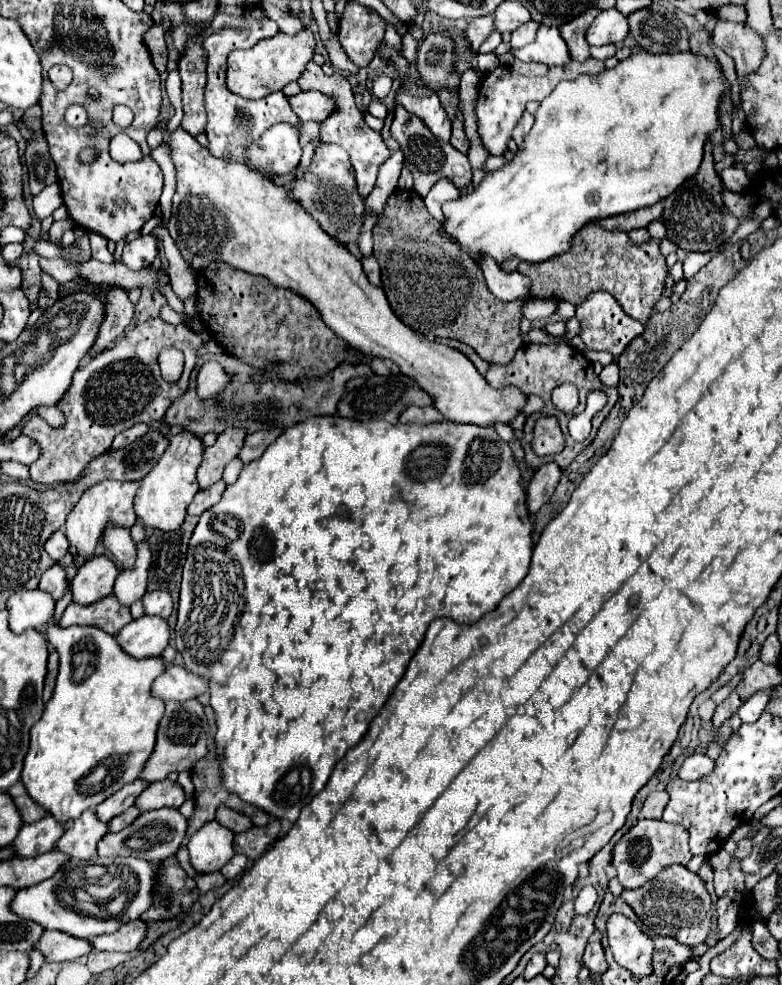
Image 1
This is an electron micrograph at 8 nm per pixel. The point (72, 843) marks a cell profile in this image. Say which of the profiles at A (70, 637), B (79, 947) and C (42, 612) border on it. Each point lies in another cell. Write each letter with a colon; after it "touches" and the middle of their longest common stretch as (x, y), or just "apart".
A: touches (79, 815)
B: apart
C: apart

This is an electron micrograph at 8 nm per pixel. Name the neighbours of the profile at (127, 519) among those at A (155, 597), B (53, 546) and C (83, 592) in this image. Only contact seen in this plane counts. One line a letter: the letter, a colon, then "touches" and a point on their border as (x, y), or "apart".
A: apart
B: touches (66, 536)
C: touches (85, 561)

